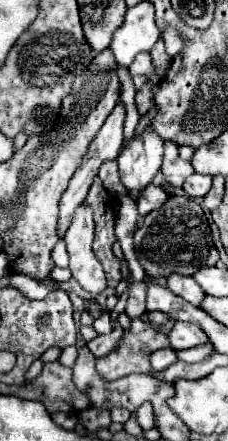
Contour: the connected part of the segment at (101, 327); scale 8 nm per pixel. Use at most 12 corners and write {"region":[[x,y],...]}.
{"region":[[109,312],[94,320],[93,328],[99,335],[110,333]]}

